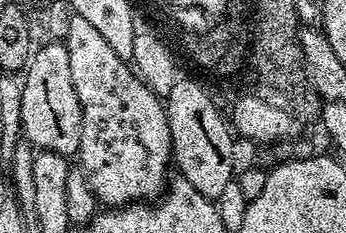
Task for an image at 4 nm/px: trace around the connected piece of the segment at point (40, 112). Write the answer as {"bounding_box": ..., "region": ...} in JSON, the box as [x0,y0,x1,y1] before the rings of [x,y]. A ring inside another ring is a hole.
{"bounding_box":[22,42,82,158],"region":[[[47,42],[35,51],[26,65],[27,81],[24,87],[22,133],[35,149],[55,152],[67,158],[73,157],[80,146],[82,111],[80,98],[76,98],[76,86],[72,82],[72,66],[68,62],[65,43]]]}

